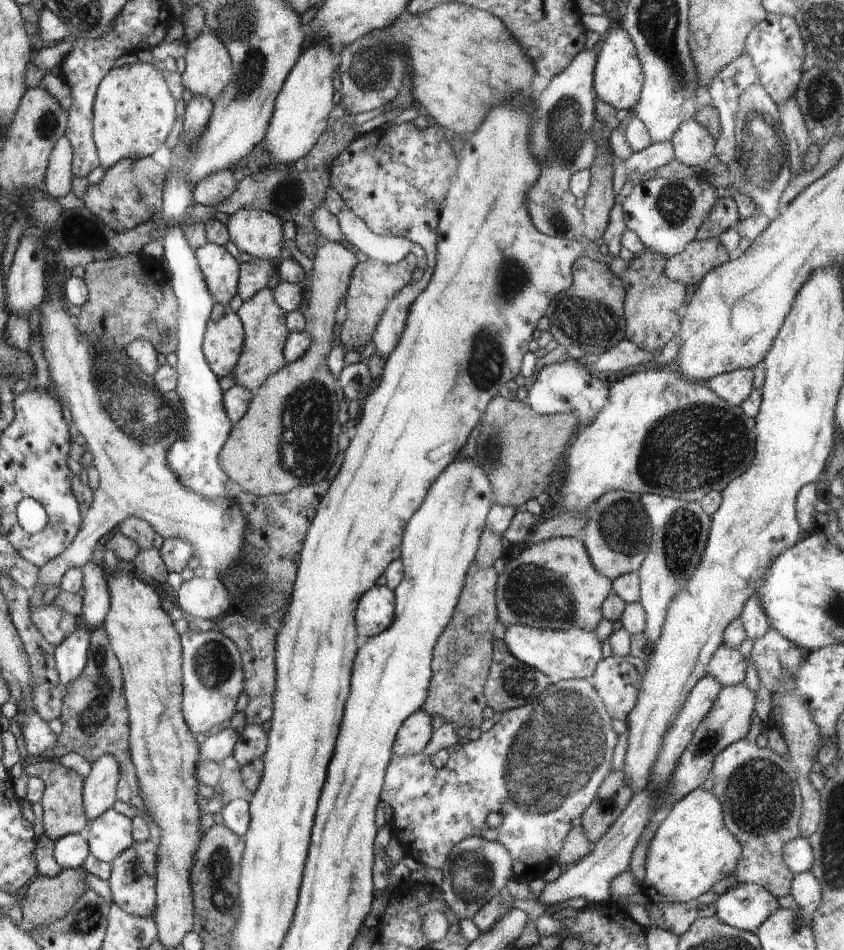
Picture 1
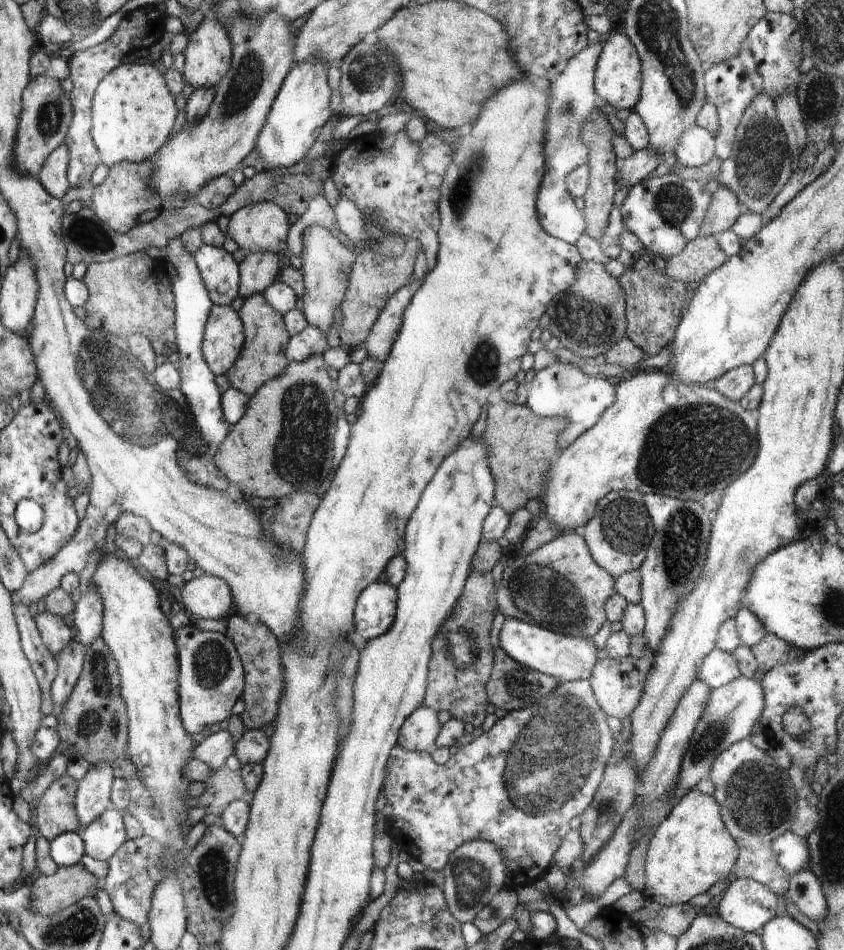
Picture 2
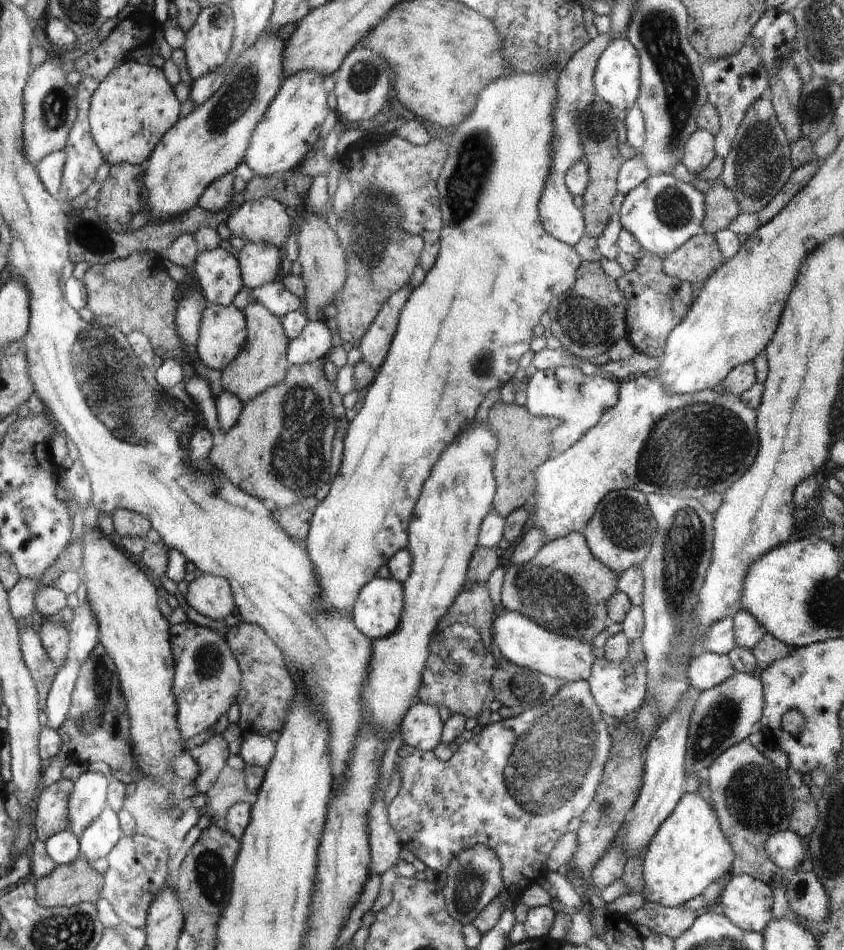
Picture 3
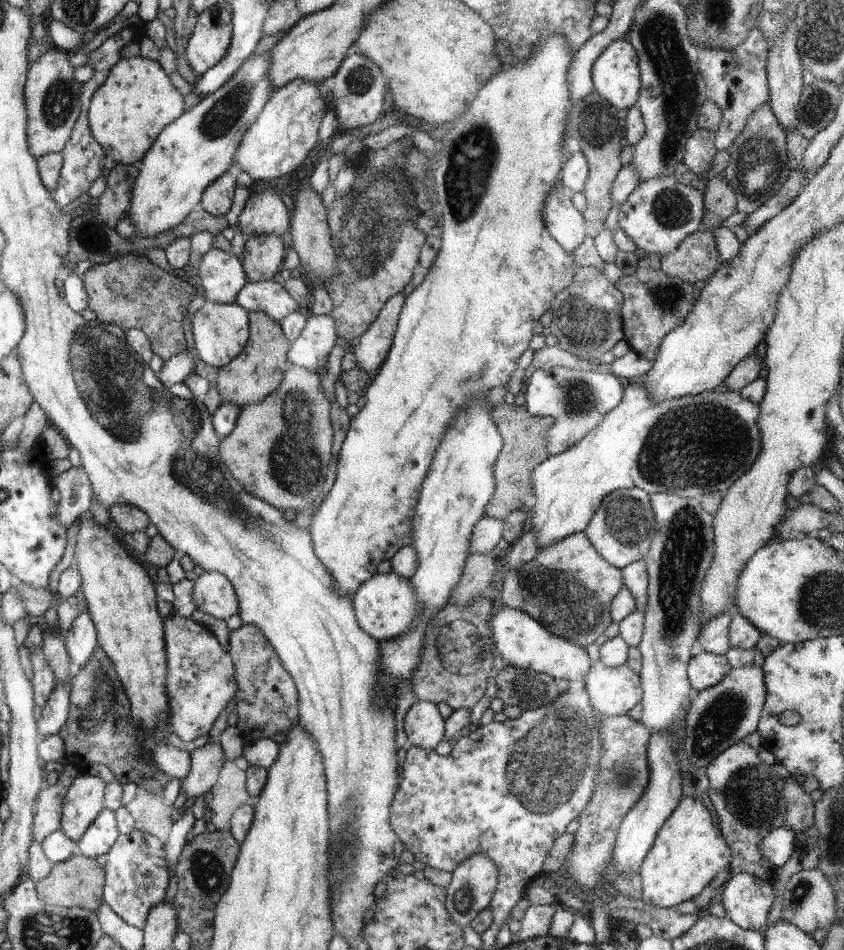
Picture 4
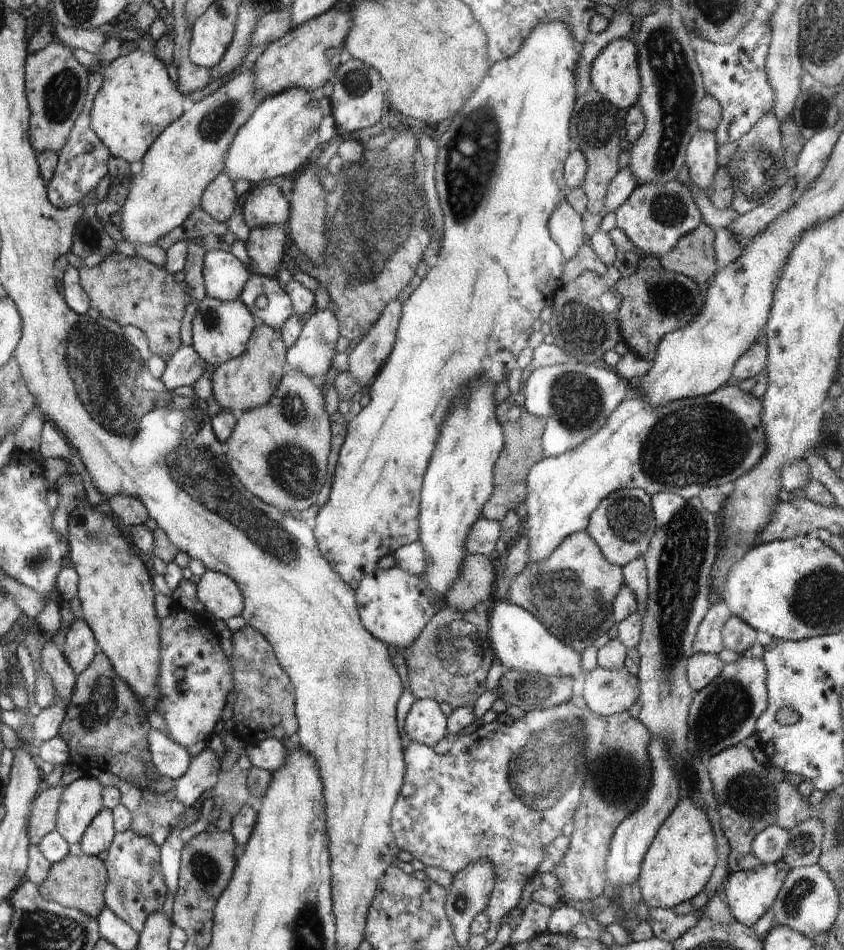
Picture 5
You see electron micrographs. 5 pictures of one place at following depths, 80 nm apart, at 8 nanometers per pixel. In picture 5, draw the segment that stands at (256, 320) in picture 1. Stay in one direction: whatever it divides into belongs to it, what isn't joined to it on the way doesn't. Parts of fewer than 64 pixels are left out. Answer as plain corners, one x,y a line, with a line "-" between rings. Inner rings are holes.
256,324
252,329
250,344
246,352
239,357
215,367
211,375
213,396
225,411
230,411
235,418
246,409
266,405
275,393
280,379
284,376
284,356
286,346
281,329
273,329
267,324

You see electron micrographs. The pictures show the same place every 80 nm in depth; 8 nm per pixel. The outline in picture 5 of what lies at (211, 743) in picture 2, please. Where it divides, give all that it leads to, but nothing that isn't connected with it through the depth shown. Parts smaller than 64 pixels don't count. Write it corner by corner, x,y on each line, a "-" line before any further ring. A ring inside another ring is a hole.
203,749
191,757
188,770
179,779
174,780
176,798
185,807
194,806
200,795
212,789
217,783
219,772
221,772
219,756
212,749

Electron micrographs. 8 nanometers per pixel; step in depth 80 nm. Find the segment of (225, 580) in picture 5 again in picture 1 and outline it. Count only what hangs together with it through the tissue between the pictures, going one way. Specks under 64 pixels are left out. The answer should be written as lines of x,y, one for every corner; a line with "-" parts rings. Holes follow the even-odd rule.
193,577
173,593
174,600
191,620
217,621
230,608
230,596
221,580

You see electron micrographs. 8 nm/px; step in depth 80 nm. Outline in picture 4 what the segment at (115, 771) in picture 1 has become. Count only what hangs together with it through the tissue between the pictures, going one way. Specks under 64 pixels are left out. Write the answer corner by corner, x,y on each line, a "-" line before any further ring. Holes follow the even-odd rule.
84,770
75,777
66,793
61,830
78,843
103,812
105,802
104,782
98,775
89,775

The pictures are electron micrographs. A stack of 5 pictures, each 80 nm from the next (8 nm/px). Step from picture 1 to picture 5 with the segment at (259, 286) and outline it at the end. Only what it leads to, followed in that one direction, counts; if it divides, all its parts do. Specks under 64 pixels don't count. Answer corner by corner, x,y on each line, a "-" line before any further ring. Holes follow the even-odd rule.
283,226
254,227
245,241
249,264
257,275
274,277
283,267
282,256
289,244

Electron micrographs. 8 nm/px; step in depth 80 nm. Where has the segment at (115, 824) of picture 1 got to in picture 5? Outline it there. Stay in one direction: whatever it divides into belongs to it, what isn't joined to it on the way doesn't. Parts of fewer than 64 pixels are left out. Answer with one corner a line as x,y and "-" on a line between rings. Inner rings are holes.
104,809
84,833
80,848
85,855
97,856
102,850
108,850
116,837
114,810

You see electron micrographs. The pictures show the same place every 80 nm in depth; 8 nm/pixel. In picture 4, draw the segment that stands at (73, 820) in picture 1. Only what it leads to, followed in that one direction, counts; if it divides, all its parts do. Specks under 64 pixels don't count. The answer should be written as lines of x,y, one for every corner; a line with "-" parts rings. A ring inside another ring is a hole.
68,763
66,772
59,776
58,781
52,785
47,784
39,794
34,826
35,841
37,843
41,843
52,833
61,830
63,802
75,777
76,770

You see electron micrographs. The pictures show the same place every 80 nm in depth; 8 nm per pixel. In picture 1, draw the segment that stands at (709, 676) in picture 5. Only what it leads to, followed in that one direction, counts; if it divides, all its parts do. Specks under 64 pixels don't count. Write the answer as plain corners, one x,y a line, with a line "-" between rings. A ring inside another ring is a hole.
722,644
712,655
707,674
712,675
722,686
737,685
743,682
747,660
738,649

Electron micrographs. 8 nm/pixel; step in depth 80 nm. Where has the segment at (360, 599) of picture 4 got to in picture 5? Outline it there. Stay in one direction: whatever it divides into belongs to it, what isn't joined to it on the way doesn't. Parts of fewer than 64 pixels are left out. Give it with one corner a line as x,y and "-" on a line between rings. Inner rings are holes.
398,566
388,570
376,568
364,575
355,589
355,597
362,626
394,651
403,651
410,646
442,605
442,599
428,588
422,578
409,575

